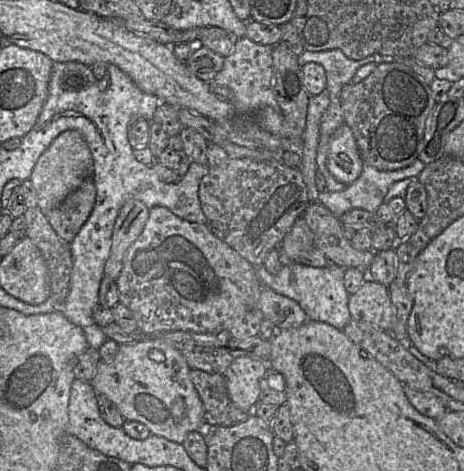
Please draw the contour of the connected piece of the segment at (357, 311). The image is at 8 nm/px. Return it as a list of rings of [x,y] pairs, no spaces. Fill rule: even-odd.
[[[365,280],[358,290],[350,295],[348,308],[353,320],[370,323],[382,331],[392,332],[393,304],[388,287]]]

